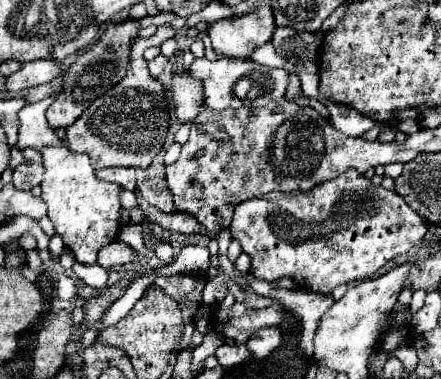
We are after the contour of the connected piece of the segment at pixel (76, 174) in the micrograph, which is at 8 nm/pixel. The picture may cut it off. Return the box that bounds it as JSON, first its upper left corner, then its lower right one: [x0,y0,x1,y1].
[41,147,121,263]

